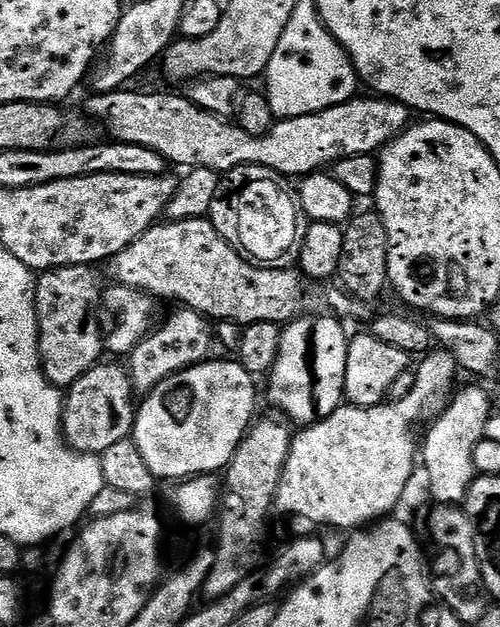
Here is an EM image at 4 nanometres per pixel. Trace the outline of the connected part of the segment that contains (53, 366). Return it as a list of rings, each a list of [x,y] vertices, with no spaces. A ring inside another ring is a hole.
[[[63,266],[43,271],[36,280],[36,315],[40,333],[40,362],[46,376],[55,386],[67,388],[76,383],[92,366],[105,357],[104,335],[99,321],[92,322],[101,309],[106,282],[100,279],[99,269],[90,266]]]

